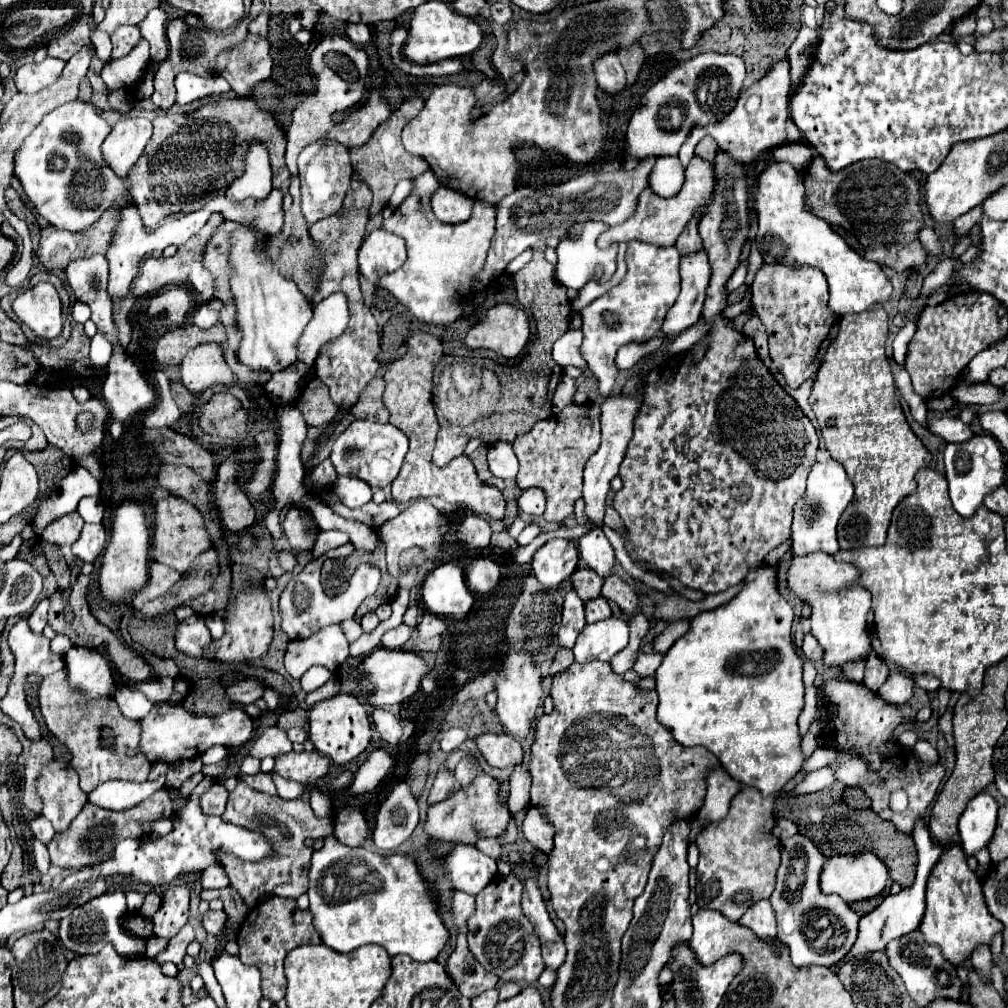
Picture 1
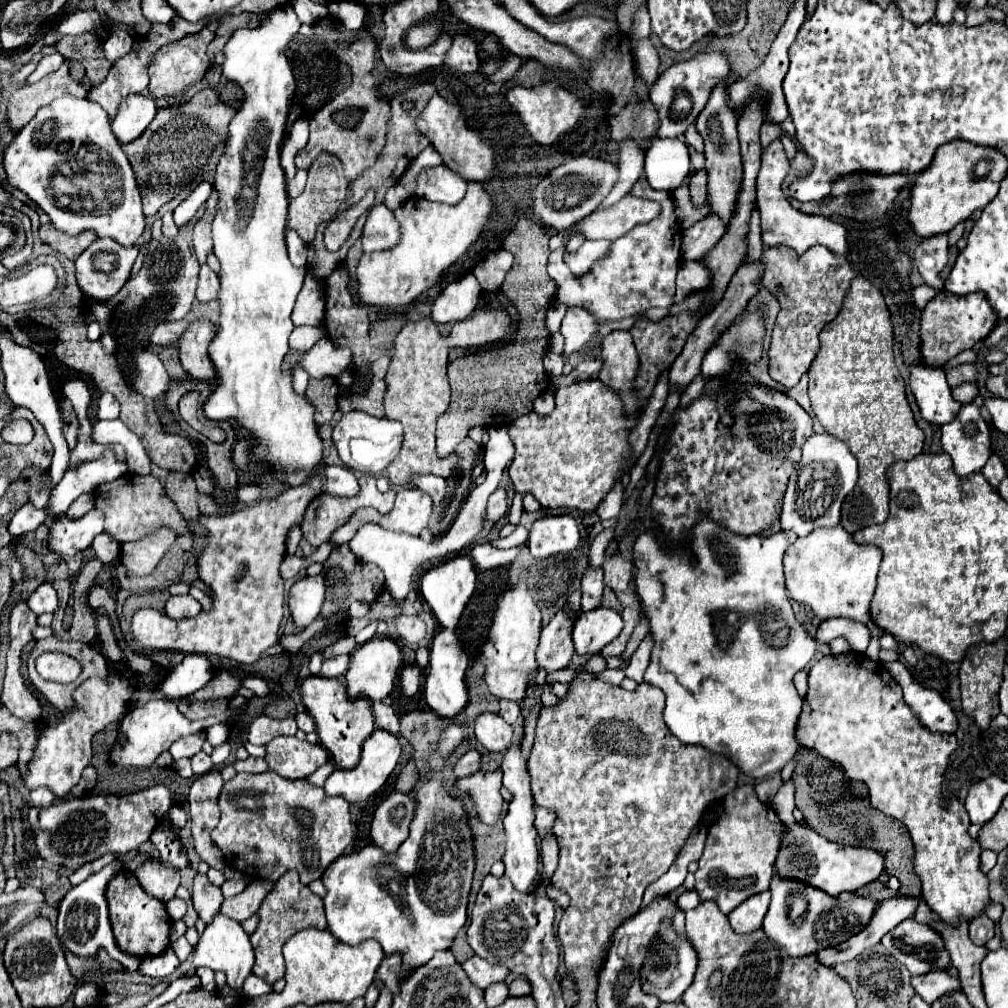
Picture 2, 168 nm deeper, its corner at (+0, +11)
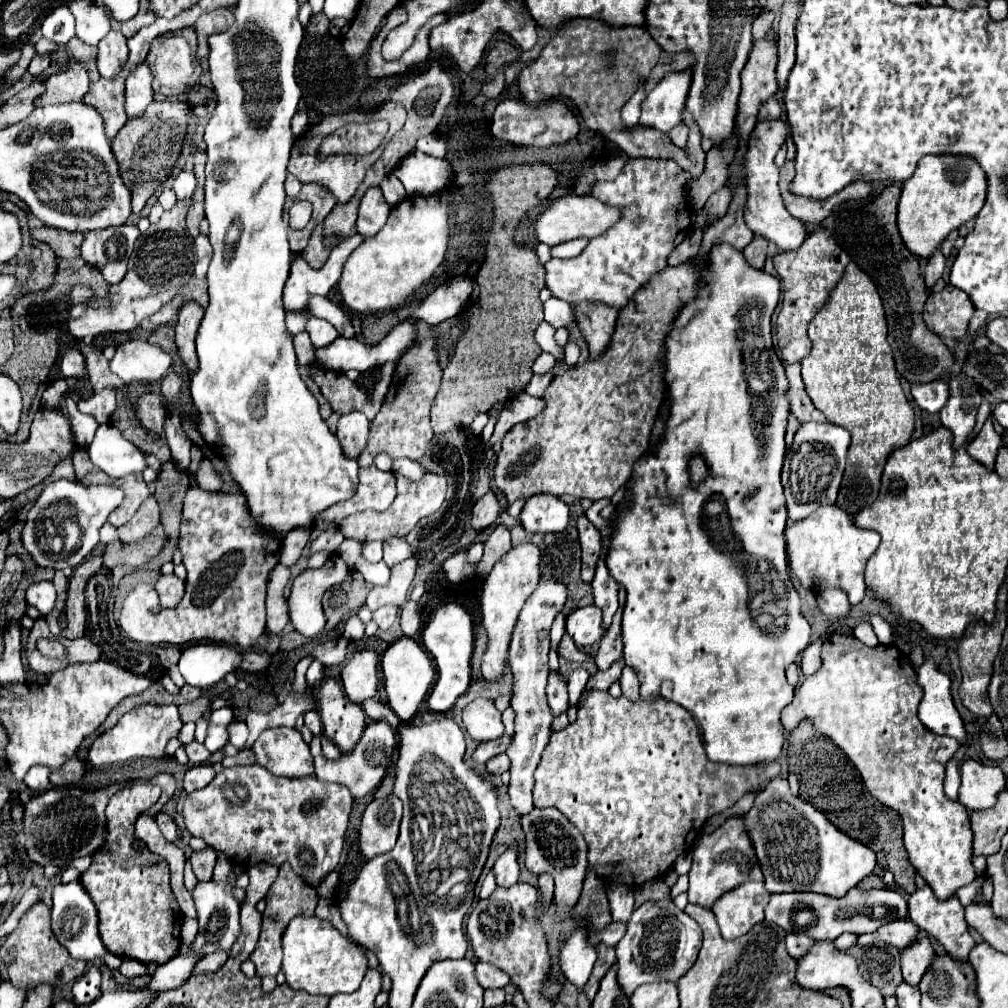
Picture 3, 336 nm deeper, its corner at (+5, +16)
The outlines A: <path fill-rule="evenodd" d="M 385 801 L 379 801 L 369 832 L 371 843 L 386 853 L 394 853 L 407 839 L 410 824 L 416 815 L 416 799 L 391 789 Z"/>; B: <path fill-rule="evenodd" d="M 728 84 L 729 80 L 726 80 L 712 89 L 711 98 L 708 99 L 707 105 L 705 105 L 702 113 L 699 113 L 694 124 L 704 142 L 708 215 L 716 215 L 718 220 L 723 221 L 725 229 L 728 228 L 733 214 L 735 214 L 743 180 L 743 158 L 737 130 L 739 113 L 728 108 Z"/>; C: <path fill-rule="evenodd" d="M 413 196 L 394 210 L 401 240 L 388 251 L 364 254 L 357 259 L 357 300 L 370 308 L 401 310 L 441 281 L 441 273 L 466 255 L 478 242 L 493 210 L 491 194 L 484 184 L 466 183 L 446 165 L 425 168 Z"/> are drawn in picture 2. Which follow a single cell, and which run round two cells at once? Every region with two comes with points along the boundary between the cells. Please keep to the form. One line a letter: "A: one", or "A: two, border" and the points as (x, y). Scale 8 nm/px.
A: one
B: one
C: two, border (467, 183), (464, 196), (454, 205), (431, 201), (426, 197), (413, 195)

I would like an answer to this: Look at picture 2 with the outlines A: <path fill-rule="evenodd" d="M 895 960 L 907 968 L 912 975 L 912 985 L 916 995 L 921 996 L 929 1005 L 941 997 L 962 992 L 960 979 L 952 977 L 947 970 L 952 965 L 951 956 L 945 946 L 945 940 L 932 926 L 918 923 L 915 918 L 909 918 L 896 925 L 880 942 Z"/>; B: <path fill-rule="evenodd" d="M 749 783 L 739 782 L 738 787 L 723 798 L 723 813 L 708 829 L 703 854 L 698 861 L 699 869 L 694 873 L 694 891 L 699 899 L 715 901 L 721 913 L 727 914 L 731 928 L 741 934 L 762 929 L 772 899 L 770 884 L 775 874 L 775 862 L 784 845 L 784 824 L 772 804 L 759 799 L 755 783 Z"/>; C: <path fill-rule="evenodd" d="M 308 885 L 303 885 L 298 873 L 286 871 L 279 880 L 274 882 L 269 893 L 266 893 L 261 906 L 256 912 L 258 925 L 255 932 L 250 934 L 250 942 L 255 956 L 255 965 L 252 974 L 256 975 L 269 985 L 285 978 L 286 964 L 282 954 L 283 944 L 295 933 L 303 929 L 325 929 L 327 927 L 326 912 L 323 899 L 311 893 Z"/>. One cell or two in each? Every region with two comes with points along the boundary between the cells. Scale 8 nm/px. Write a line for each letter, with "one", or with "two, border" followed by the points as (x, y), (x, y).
A: two, border (945, 970), (939, 969), (937, 971), (925, 972), (922, 975), (912, 976)
B: two, border (769, 890), (763, 890), (749, 896), (727, 914)
C: one

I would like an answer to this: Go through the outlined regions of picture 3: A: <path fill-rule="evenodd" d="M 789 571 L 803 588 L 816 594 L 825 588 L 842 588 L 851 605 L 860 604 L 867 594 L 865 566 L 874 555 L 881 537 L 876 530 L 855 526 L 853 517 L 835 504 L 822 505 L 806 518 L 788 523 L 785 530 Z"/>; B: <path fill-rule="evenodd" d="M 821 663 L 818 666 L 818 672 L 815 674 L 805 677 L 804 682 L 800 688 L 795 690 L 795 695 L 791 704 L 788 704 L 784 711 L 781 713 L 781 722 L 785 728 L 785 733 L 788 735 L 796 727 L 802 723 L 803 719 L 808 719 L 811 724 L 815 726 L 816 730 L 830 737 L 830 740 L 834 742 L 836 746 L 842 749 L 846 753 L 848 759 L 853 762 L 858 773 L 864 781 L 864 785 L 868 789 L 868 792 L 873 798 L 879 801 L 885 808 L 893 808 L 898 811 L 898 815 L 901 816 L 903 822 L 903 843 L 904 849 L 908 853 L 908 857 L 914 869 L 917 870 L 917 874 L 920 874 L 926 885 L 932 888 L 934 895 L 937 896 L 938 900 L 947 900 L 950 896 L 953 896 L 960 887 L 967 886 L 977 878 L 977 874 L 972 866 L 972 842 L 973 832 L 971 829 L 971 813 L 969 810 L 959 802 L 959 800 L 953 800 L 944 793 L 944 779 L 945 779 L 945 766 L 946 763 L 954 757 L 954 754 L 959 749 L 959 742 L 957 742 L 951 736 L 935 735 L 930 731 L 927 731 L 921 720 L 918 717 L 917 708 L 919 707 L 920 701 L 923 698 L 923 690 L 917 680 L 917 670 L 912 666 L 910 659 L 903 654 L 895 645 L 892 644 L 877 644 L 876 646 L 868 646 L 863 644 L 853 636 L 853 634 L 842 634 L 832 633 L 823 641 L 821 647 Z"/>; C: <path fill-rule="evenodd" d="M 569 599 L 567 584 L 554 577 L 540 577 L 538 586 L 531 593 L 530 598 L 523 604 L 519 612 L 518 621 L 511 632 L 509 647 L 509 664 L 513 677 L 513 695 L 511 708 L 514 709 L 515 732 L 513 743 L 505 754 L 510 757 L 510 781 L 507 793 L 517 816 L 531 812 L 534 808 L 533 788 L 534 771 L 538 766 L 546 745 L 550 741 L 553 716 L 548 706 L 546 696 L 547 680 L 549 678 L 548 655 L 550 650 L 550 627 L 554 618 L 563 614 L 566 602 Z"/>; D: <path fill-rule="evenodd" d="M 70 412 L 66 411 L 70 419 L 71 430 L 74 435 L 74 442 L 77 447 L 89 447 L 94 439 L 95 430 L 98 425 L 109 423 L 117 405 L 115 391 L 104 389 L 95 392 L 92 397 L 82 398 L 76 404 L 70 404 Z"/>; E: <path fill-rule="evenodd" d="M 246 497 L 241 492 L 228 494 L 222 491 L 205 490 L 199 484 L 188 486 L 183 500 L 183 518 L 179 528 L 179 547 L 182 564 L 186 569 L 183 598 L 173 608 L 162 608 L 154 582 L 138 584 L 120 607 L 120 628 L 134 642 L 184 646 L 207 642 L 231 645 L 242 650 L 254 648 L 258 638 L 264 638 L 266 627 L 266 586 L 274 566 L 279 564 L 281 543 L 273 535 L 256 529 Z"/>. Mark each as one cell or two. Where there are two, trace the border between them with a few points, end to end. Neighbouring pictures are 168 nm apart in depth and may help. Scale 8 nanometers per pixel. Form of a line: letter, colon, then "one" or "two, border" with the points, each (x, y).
A: one
B: one
C: one
D: two, border (77, 405), (83, 413), (89, 414), (99, 424)
E: one

